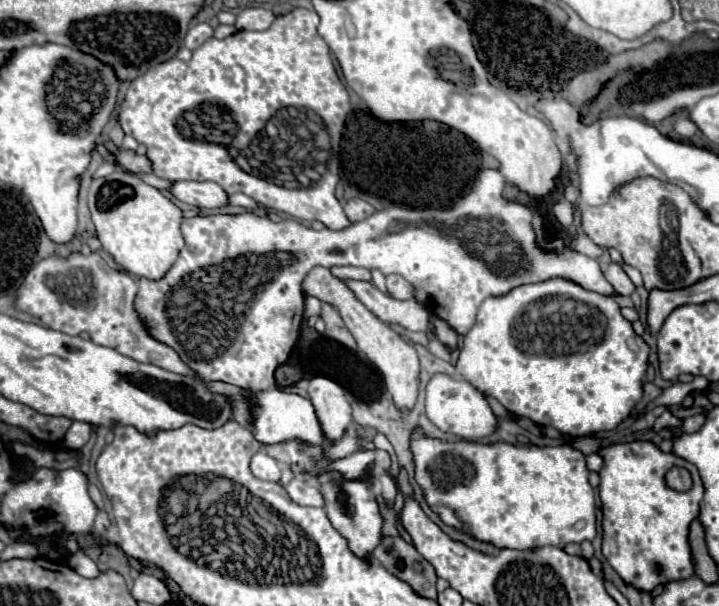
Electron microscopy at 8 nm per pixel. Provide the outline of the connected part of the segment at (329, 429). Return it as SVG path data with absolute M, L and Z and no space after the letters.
M314 377L308 385L308 397L314 405L326 445L336 443L352 423L348 393L332 379Z

